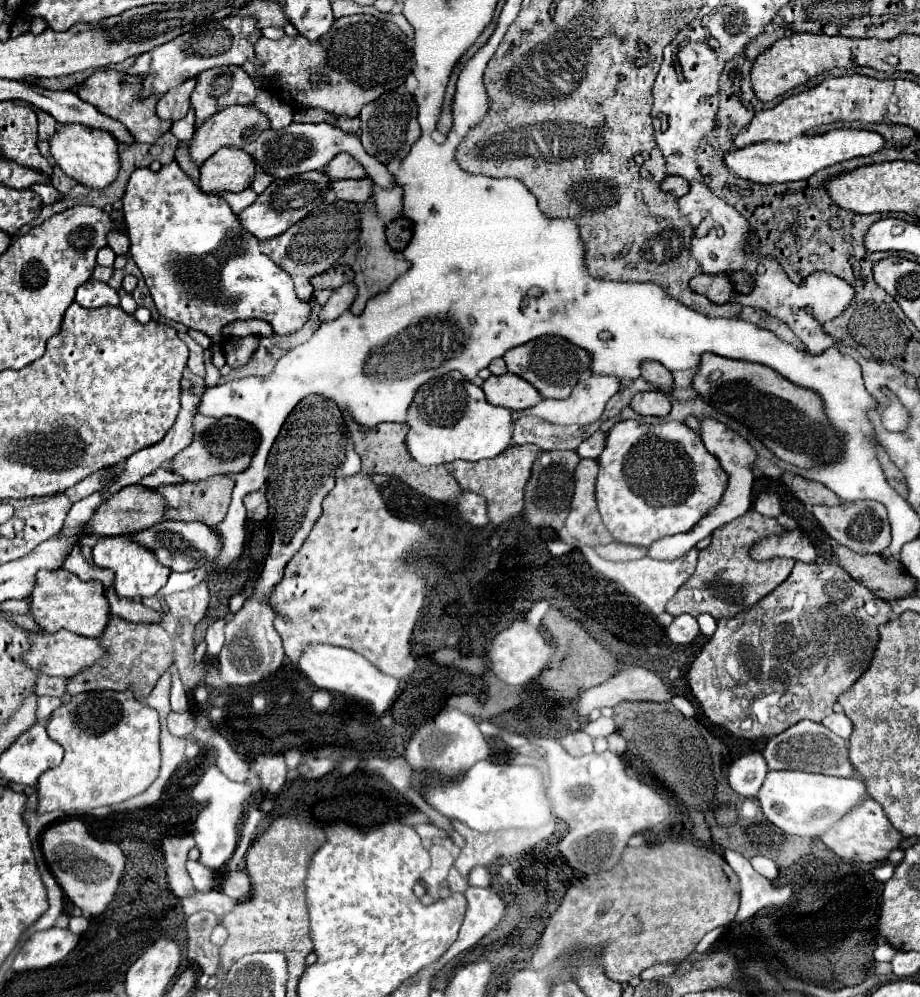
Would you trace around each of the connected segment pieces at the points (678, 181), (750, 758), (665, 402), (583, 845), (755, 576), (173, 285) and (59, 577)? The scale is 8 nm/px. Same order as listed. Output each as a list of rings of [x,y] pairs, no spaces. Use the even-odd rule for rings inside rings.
[[[668,175],[664,181],[662,181],[662,185],[660,185],[666,193],[672,193],[674,197],[682,197],[682,195],[686,195],[688,193],[688,189],[690,189],[690,183],[688,181],[684,181],[682,177],[676,177],[676,175]]]
[[[746,753],[740,759],[736,759],[730,767],[730,787],[748,799],[754,799],[764,783],[764,777],[768,773],[768,767],[760,753]]]
[[[646,391],[638,393],[630,407],[640,415],[668,415],[670,413],[670,399],[662,391]]]
[[[604,751],[604,753],[590,753],[582,757],[570,757],[566,753],[560,753],[560,757],[550,759],[550,787],[548,795],[554,805],[554,815],[562,819],[568,825],[568,835],[560,841],[560,853],[568,861],[572,869],[578,869],[580,873],[592,875],[600,871],[610,871],[622,857],[622,851],[628,845],[628,839],[634,833],[642,833],[658,823],[662,823],[670,815],[670,805],[664,801],[660,793],[656,793],[646,783],[630,777],[626,773],[624,759]]]
[[[754,509],[726,523],[724,527],[718,527],[712,533],[712,543],[700,551],[698,567],[692,579],[688,579],[688,583],[684,583],[678,589],[678,593],[668,601],[666,611],[674,617],[680,613],[688,613],[692,617],[698,617],[700,613],[710,613],[718,621],[718,619],[734,617],[746,607],[752,607],[762,597],[772,593],[782,581],[788,579],[794,567],[794,561],[780,559],[780,557],[774,557],[768,561],[756,561],[752,559],[750,551],[758,541],[770,535],[784,535],[786,531],[788,529],[782,527],[776,519],[764,517]]]
[[[176,161],[164,165],[156,173],[148,167],[136,169],[130,175],[122,203],[130,237],[130,255],[142,271],[162,317],[206,333],[212,339],[212,345],[220,343],[222,329],[236,319],[264,319],[272,325],[276,335],[292,335],[308,321],[312,303],[298,299],[292,277],[258,249],[258,239],[242,227],[230,205],[220,195],[204,193],[194,185]]]
[[[66,569],[38,571],[36,587],[28,599],[36,623],[48,633],[58,633],[60,629],[66,629],[84,637],[100,637],[110,621],[110,605],[104,595],[104,587],[100,583],[80,581]]]

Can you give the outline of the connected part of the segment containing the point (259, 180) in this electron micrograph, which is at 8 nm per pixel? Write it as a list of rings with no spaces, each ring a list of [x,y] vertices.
[[[258,169],[256,179],[252,181],[252,185],[250,185],[250,187],[252,187],[252,189],[258,193],[258,195],[260,195],[260,193],[262,193],[262,191],[264,191],[264,189],[266,189],[266,187],[272,183],[272,181],[274,181],[274,177],[272,177],[272,175],[268,175],[268,171]]]

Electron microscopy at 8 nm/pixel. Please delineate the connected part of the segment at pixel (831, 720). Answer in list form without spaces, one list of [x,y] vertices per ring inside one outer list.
[[[832,713],[832,715],[828,715],[822,721],[822,725],[826,725],[832,733],[840,735],[842,739],[850,739],[850,735],[852,735],[852,723],[850,723],[850,719],[844,713]]]

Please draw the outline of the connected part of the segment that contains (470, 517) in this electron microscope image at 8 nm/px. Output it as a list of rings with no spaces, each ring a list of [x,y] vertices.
[[[466,491],[458,503],[460,515],[474,527],[484,527],[488,525],[488,509],[486,509],[486,499],[480,497],[478,493]]]

